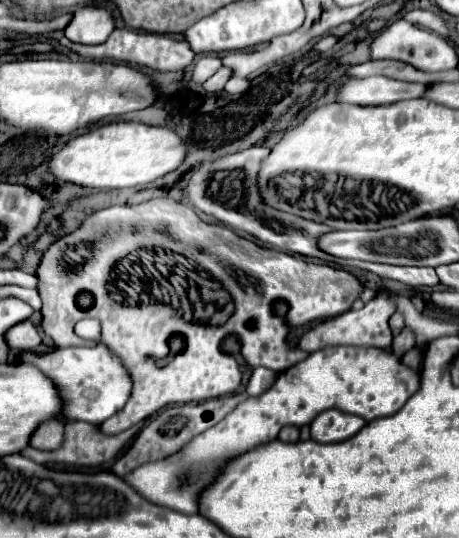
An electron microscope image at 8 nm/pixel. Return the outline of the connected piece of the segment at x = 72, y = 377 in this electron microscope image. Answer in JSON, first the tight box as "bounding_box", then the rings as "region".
{"bounding_box":[18,343,132,425],"region":[[[102,343],[96,347],[56,349],[44,355],[24,351],[18,355],[18,361],[32,363],[32,367],[44,371],[44,375],[52,379],[62,399],[64,419],[78,419],[78,421],[88,421],[92,425],[100,425],[116,411],[120,411],[130,397],[130,389],[132,389],[130,375],[122,367],[120,359]]]}

